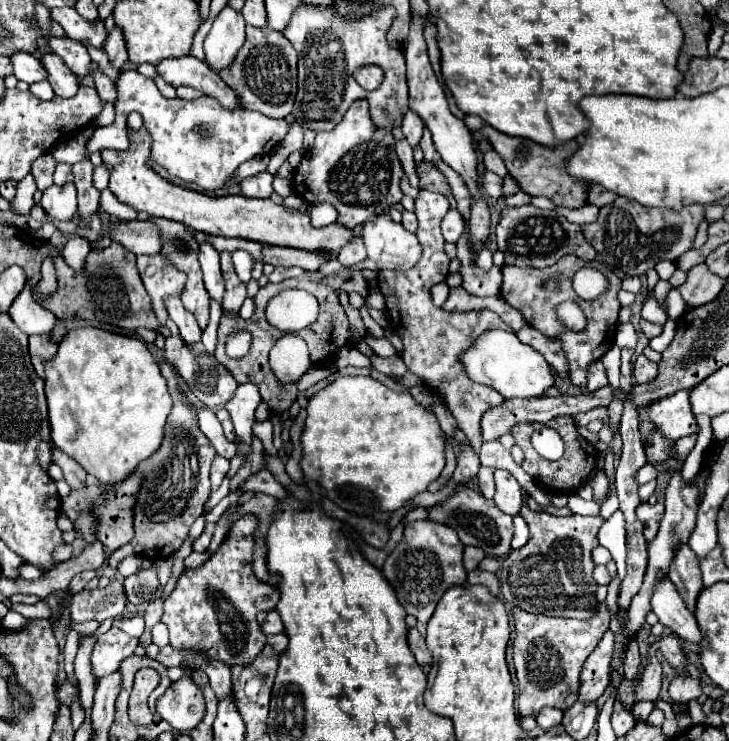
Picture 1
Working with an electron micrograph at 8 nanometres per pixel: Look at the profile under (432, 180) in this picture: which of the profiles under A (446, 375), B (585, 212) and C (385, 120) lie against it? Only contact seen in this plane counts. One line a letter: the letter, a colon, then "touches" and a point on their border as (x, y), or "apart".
A: touches (435, 191)
B: apart
C: apart

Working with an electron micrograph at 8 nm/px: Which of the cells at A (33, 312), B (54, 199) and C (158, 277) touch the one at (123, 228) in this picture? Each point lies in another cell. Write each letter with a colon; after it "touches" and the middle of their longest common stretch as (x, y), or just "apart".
A: apart
B: apart
C: touches (147, 254)

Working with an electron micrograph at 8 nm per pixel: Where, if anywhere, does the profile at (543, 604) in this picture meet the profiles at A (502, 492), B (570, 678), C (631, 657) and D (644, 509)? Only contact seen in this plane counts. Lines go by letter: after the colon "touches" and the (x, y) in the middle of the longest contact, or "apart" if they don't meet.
A: touches (521, 503)
B: touches (556, 616)
C: apart
D: apart

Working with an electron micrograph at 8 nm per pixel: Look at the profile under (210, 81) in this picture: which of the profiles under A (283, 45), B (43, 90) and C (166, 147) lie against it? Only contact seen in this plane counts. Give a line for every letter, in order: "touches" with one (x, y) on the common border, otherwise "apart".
A: touches (232, 89)
B: apart
C: touches (220, 103)

